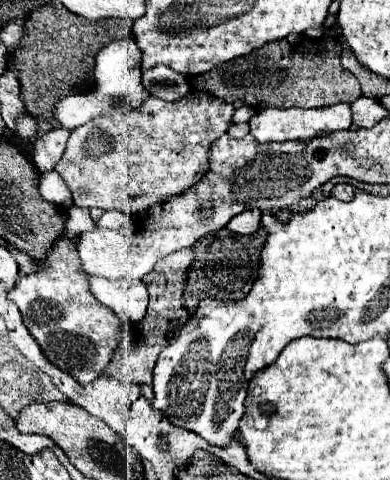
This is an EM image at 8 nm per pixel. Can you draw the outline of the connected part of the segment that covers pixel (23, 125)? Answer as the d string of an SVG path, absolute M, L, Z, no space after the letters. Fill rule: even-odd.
M22 116L18 118L18 132L16 136L20 140L34 140L36 138L36 122L32 116Z

